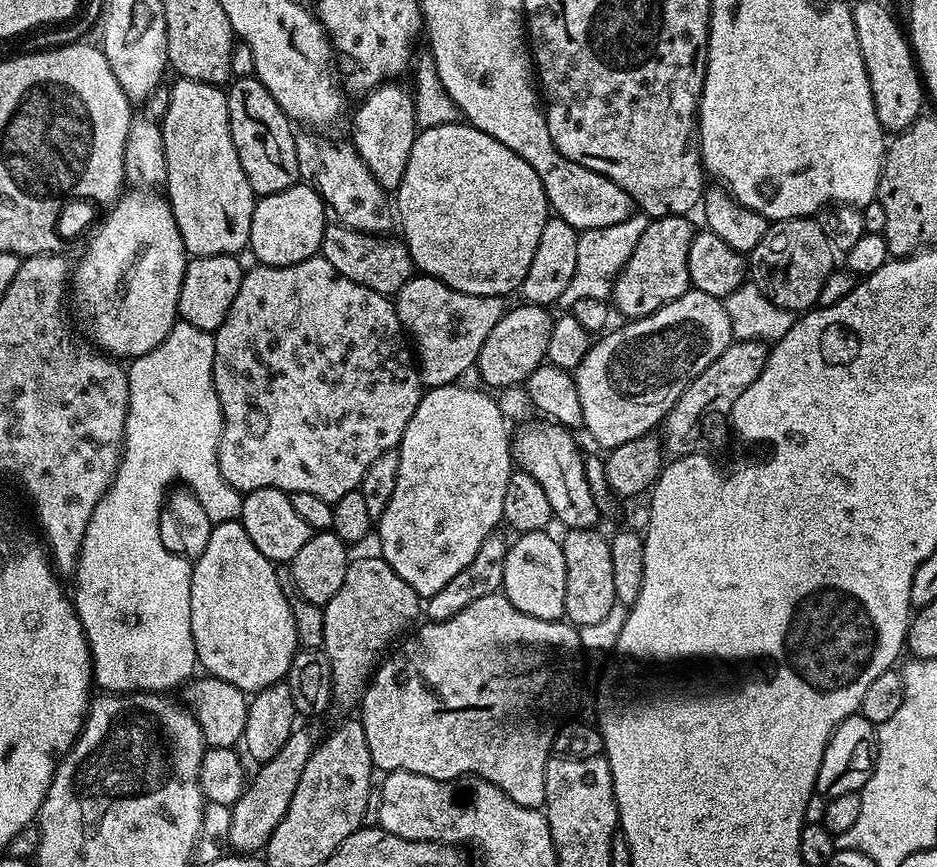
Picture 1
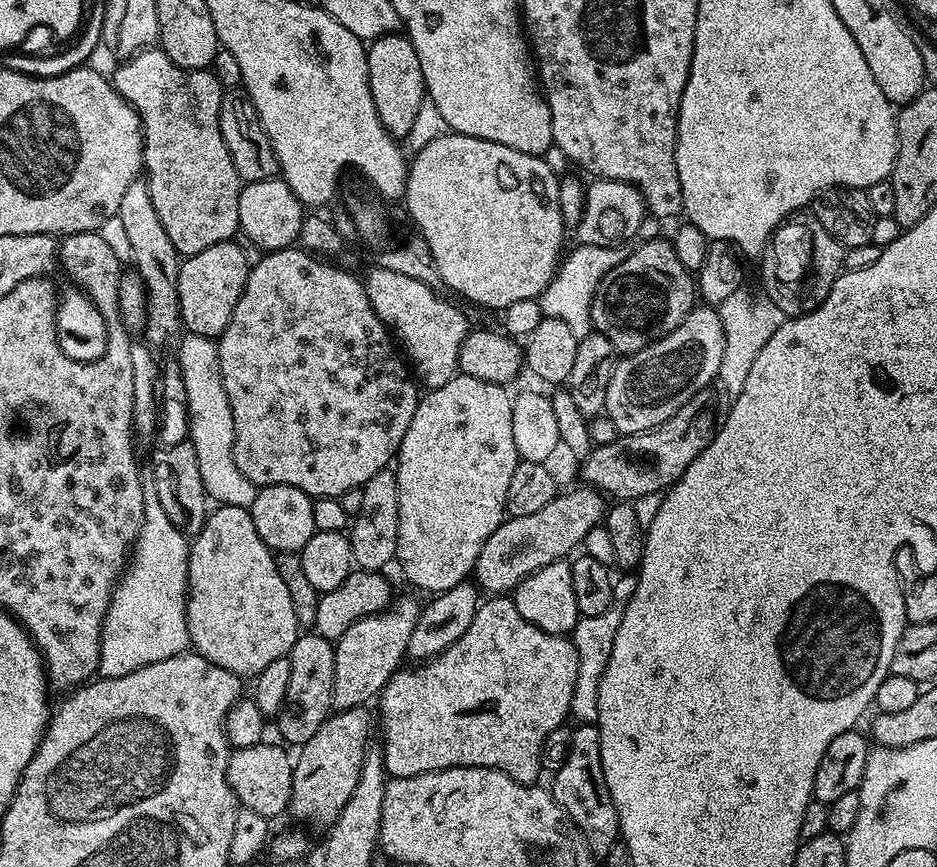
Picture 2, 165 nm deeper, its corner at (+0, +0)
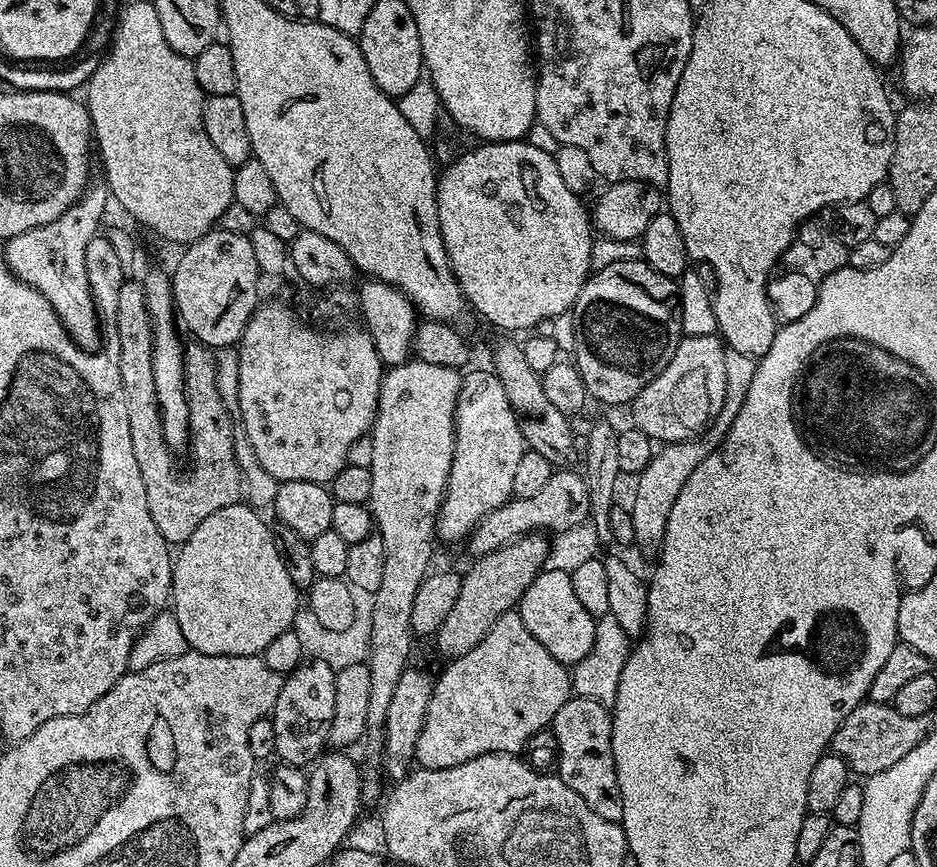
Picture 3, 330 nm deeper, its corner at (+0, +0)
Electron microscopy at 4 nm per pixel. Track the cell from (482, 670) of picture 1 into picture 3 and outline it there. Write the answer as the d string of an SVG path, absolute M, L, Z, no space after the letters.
M519 611L506 613L466 654L455 657L441 676L435 677L430 706L426 710L426 722L422 734L418 734L415 763L421 768L449 768L462 762L470 762L491 752L520 754L525 751L534 734L545 731L551 725L554 714L573 695L569 669L522 622Z

